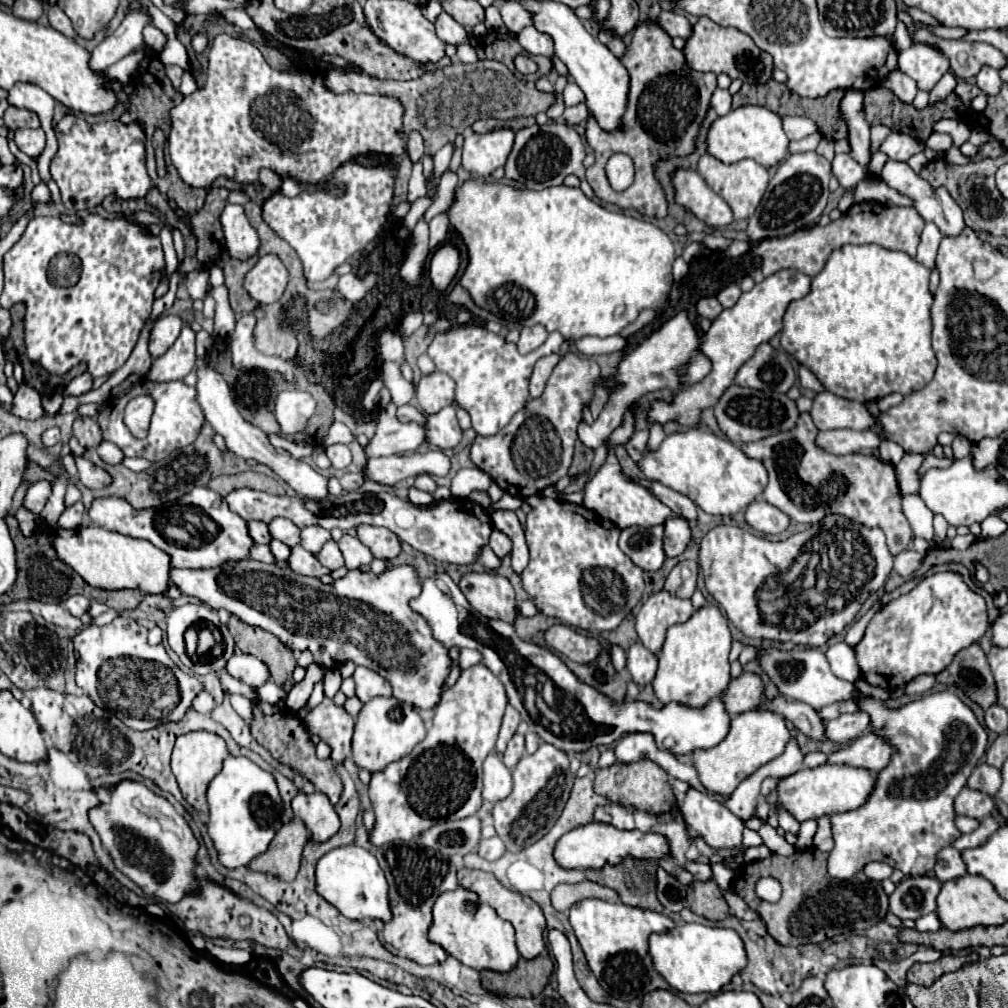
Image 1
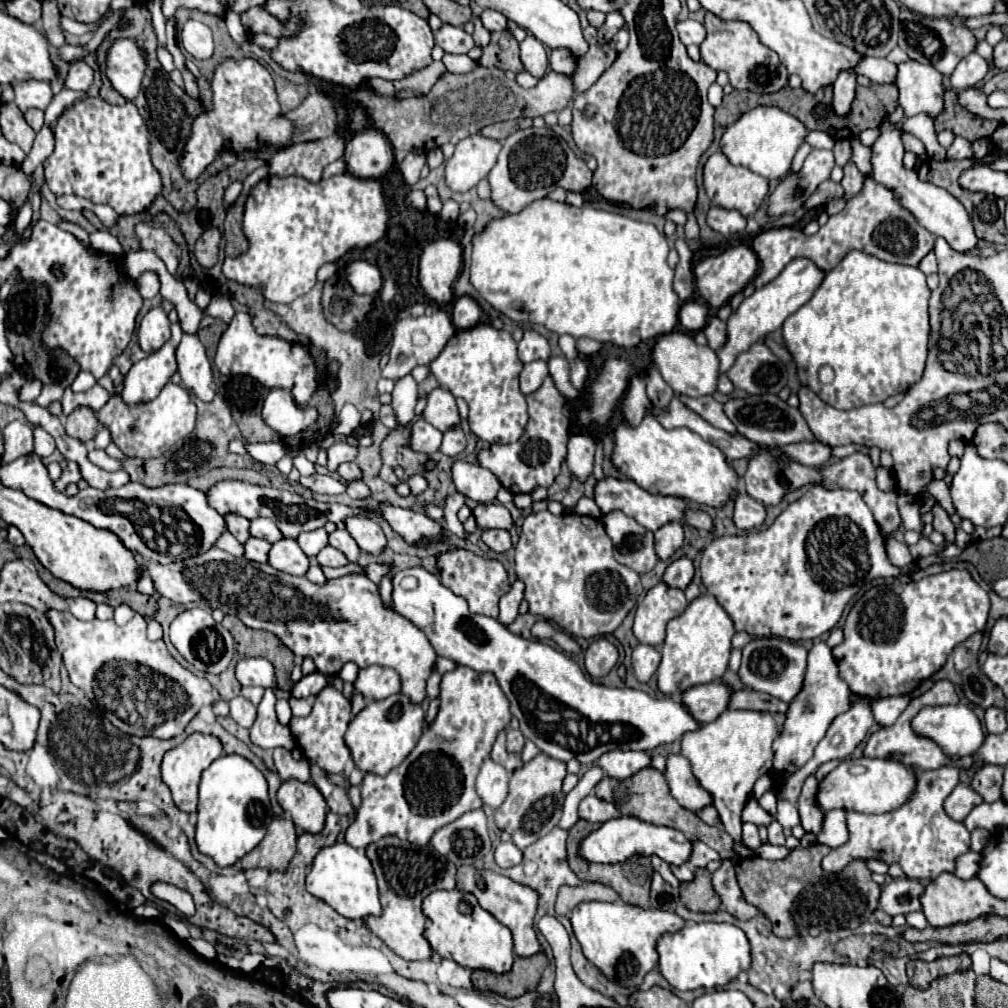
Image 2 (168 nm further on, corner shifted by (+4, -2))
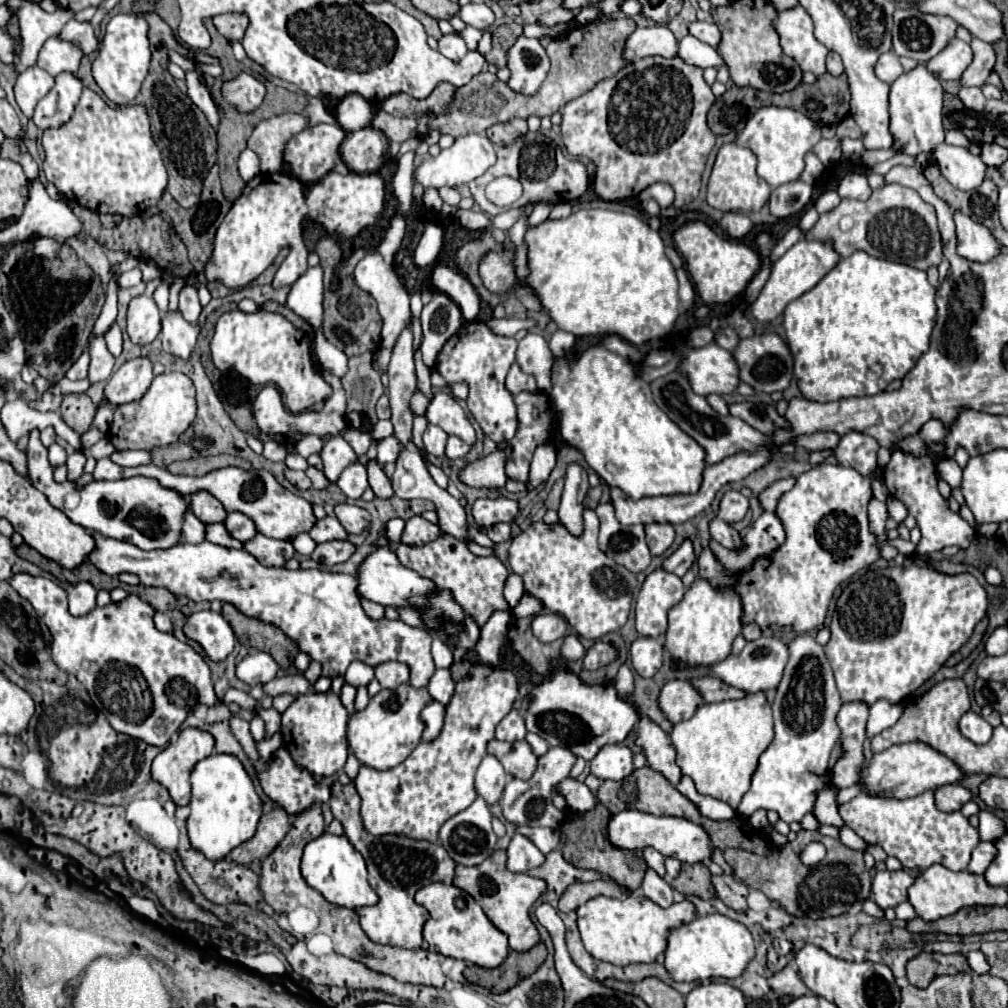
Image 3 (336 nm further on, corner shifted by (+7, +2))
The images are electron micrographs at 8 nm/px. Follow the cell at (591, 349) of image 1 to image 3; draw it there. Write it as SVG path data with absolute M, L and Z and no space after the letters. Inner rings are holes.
M470 322L464 324L440 350L436 360L436 370L450 382L468 382L470 394L468 394L468 410L476 418L476 422L482 426L484 434L492 438L496 444L512 440L518 428L516 420L516 406L514 396L506 390L504 378L514 362L516 352L516 340L498 336L490 332L490 328L482 322Z

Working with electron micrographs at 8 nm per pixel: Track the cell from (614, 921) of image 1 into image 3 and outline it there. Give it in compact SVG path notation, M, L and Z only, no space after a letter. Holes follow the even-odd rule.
M636 894L626 896L624 900L596 896L578 908L578 928L586 950L602 962L616 966L626 966L634 962L654 962L668 944L668 932L682 924L688 924L696 918L696 908L690 900L674 902L668 908L660 908L652 900L642 900Z

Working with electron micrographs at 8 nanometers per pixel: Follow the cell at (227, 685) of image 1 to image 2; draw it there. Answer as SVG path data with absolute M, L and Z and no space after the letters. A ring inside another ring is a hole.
M249 686L249 688L241 688L241 696L247 698L249 702L253 702L253 706L259 706L261 698L263 698L263 688L257 688L257 686Z

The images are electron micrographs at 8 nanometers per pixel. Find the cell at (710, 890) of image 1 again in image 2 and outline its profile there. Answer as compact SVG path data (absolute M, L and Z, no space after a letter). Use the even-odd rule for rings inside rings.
M705 868L695 870L695 880L681 884L681 902L691 912L717 912L721 908L721 900L711 884L711 874Z

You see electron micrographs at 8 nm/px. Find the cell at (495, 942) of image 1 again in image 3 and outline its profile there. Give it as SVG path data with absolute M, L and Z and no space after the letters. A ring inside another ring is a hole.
M442 882L428 884L416 892L416 902L430 912L430 920L424 924L424 940L430 952L438 952L450 958L466 960L482 968L496 968L508 956L508 938L502 934L482 912L478 902L456 886Z

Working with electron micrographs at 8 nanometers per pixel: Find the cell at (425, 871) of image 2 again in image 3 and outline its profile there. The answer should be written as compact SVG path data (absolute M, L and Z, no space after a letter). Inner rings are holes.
M332 784L332 798L330 808L336 820L344 826L344 834L350 840L350 844L364 856L368 866L368 882L372 884L372 890L378 894L376 906L364 906L358 908L360 926L370 936L370 940L378 944L388 946L402 946L402 948L420 948L424 946L422 940L422 926L430 918L428 910L424 906L418 906L414 902L414 894L418 888L432 884L432 882L444 882L452 884L454 878L454 860L450 854L440 846L432 842L422 840L408 840L404 836L372 836L364 830L360 820L360 796L354 790L354 784Z

